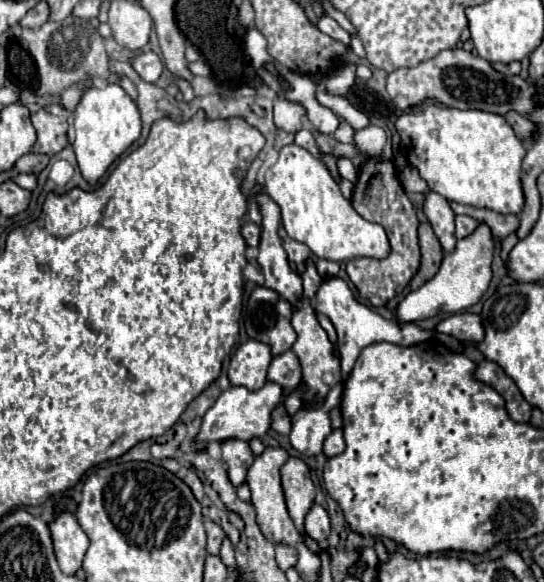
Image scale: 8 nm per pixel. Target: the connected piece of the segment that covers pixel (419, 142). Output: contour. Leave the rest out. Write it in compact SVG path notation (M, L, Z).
M430 104L416 114L402 114L396 120L396 130L402 140L404 156L418 168L430 190L458 204L488 208L500 214L522 212L524 194L520 166L526 148L502 116Z

